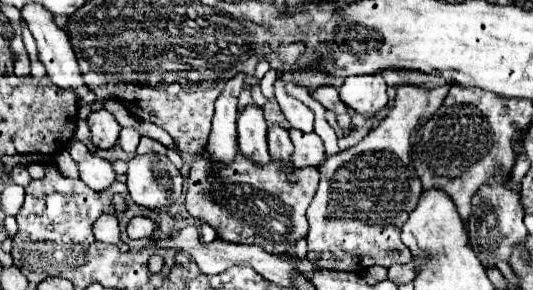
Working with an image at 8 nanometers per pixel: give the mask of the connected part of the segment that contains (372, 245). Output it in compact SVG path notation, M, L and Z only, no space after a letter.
M399 86L389 116L357 146L329 156L325 164L319 166L321 182L307 208L307 258L311 262L335 272L359 274L371 266L389 268L411 260L411 252L401 242L401 226L423 192L411 164L411 134L439 110L449 88L451 86L439 86L427 90L419 86Z

